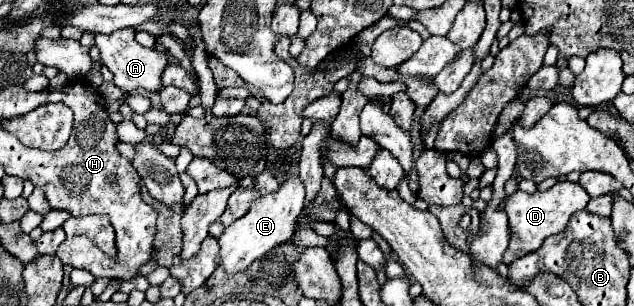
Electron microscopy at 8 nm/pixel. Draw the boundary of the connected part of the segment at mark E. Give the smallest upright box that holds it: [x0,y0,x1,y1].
[218,177,304,273]

